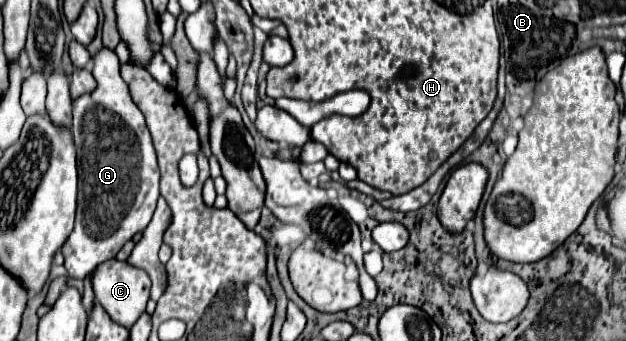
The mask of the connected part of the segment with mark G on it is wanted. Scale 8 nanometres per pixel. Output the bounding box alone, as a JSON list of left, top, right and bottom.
[62,48,160,280]

